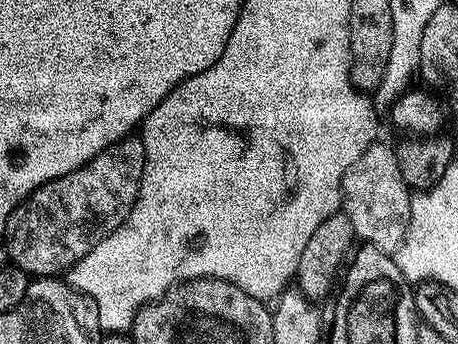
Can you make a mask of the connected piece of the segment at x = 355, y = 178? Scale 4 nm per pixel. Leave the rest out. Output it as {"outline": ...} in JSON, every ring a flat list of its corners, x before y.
{"outline":[[378,140,351,164,341,185,341,210,351,220,354,235,362,243,386,252,395,252,405,239,409,227,409,200,411,188,399,172,397,151,384,140]]}

